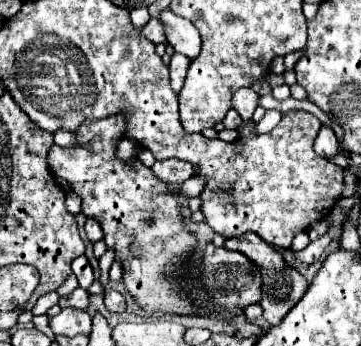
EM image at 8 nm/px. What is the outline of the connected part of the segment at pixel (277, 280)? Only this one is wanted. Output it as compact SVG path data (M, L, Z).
M248 232L248 234L240 236L240 238L226 238L224 248L226 248L226 250L238 250L238 252L246 254L246 256L262 270L262 278L264 278L264 298L262 298L260 306L264 308L264 318L266 318L272 326L280 324L280 320L284 320L284 316L286 316L286 314L298 304L298 300L304 296L304 292L306 292L306 288L308 288L306 278L304 278L298 270L290 268L290 266L284 262L284 258L282 258L270 244L266 244L266 242L264 242L260 236L256 236L256 234L250 234L250 232Z

